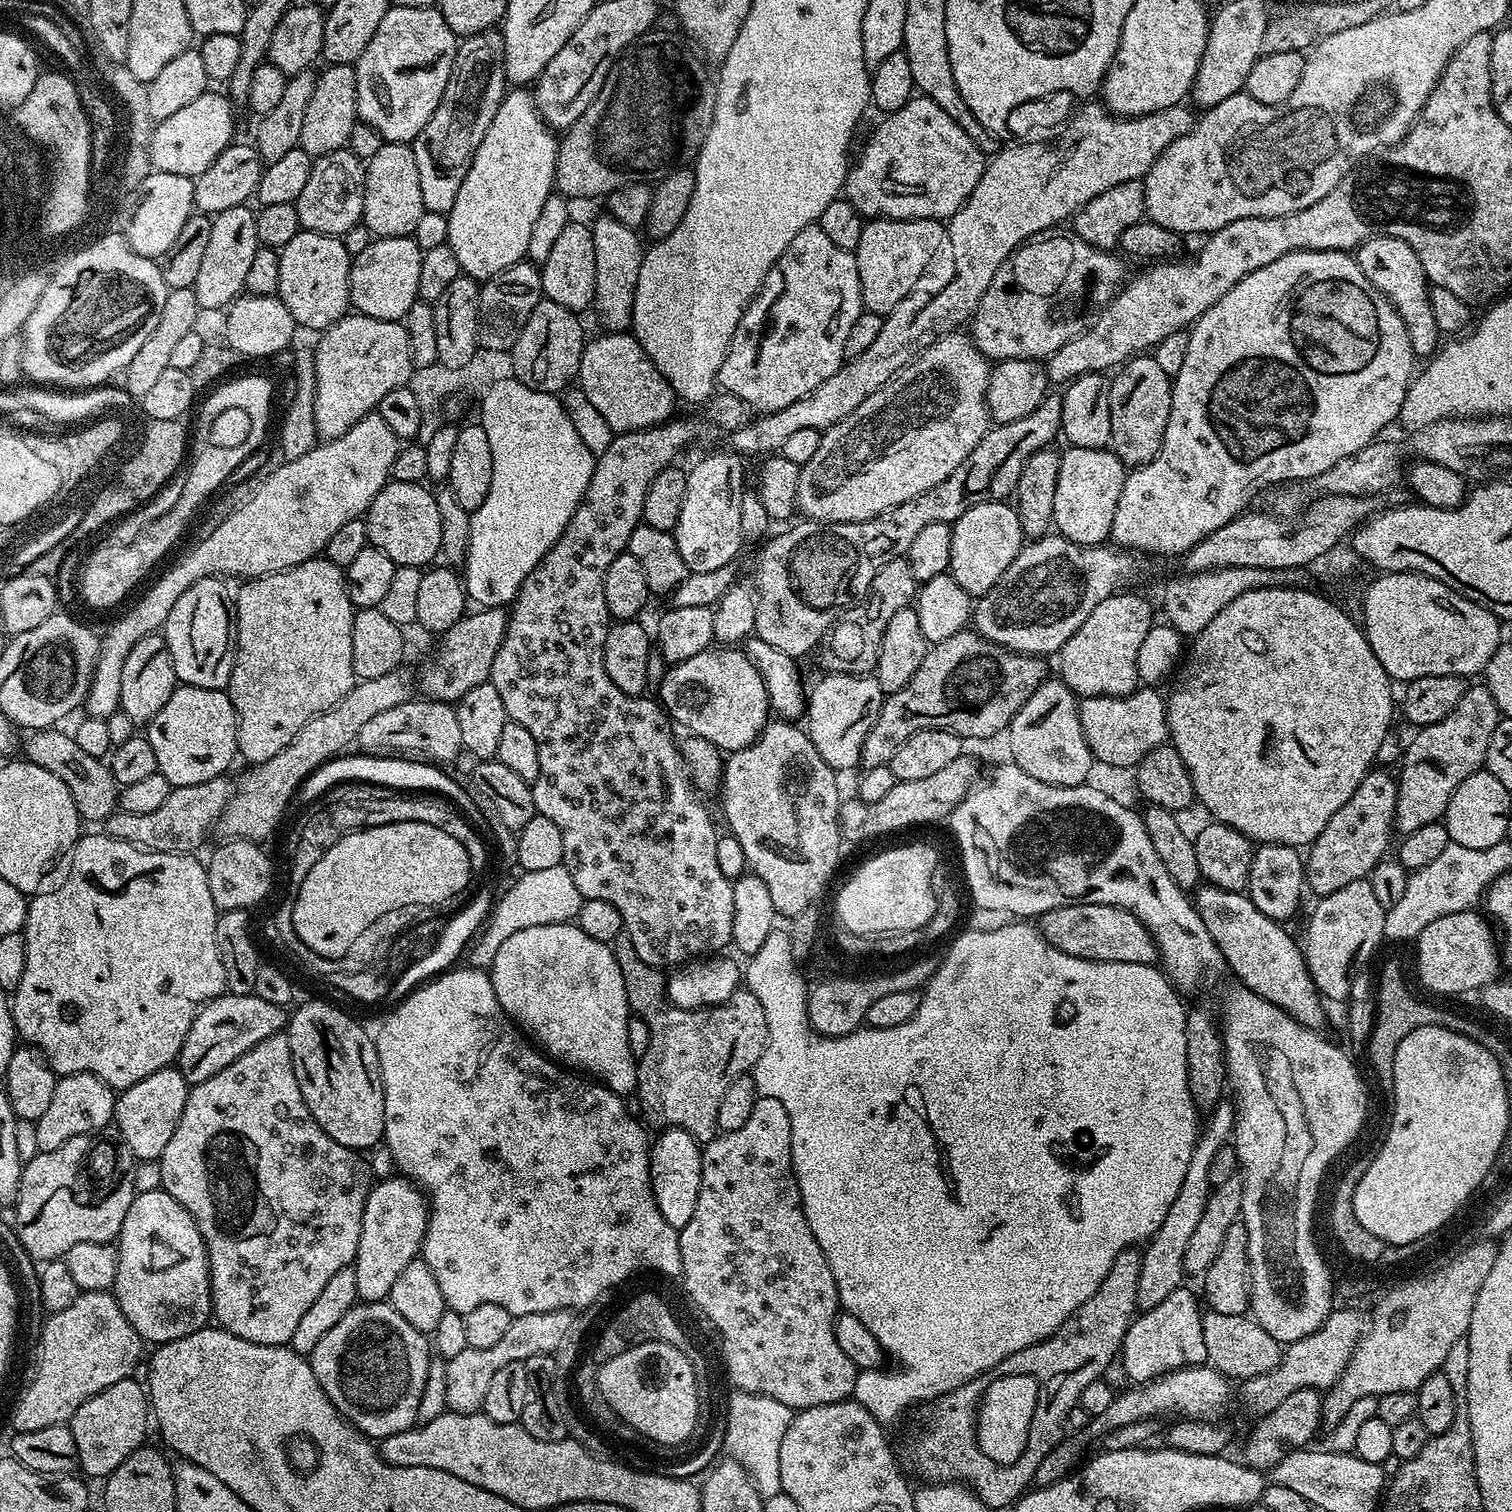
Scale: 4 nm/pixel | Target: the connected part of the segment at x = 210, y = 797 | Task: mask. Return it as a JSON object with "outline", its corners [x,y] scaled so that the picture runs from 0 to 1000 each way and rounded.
{"outline":[[[150,513],[142,513],[139,517],[131,517],[128,520],[114,521],[113,525],[99,538],[86,538],[76,536],[68,543],[69,551],[81,557],[86,557],[89,561],[96,561],[97,563],[118,563],[127,565],[143,546],[143,542],[147,538],[149,530],[155,523],[154,517]]]}

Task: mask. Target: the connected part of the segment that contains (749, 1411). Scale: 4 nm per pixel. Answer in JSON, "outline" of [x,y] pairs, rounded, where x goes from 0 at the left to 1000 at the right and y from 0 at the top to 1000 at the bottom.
{"outline":[[[489,919],[483,922],[485,923],[481,926],[481,939],[479,942],[479,958],[481,962],[493,971],[504,990],[514,989],[517,986],[515,958],[517,957],[517,951],[522,943],[525,932],[517,930],[517,927],[504,922]]]}

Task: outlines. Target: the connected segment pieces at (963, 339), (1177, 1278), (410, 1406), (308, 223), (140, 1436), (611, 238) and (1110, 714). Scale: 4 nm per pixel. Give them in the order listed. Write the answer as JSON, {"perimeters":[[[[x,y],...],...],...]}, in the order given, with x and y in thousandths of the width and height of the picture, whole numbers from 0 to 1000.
{"perimeters":[[[[635,218],[627,220],[623,224],[618,225],[614,230],[610,231],[605,238],[603,238],[591,251],[586,253],[586,255],[583,255],[583,258],[575,261],[575,263],[573,263],[573,266],[570,266],[570,269],[567,269],[567,271],[565,271],[565,274],[557,276],[557,279],[549,282],[544,286],[544,292],[538,300],[538,303],[536,303],[536,306],[529,308],[526,335],[530,339],[532,338],[531,341],[534,343],[543,344],[544,347],[569,347],[571,344],[583,341],[584,339],[588,339],[591,335],[620,321],[620,319],[623,319],[628,313],[631,313],[631,311],[634,311],[634,308],[636,308],[636,306],[640,302],[642,298],[644,298],[644,295],[647,295],[649,290],[653,286],[655,282],[653,253],[656,250],[656,243],[653,236],[647,232],[642,222],[638,220],[637,222],[636,220]]],[[[808,729],[798,736],[797,742],[793,747],[791,757],[787,763],[787,771],[784,771],[784,779],[782,779],[782,784],[779,787],[779,792],[771,802],[769,811],[759,821],[754,832],[753,843],[753,861],[754,868],[760,868],[766,861],[769,861],[773,856],[776,856],[784,849],[783,833],[787,824],[787,819],[790,819],[790,813],[792,813],[792,808],[795,808],[795,803],[798,803],[798,796],[803,788],[800,782],[800,768],[806,763],[808,758],[815,753],[817,748],[817,731],[815,729]]],[[[237,861],[205,895],[208,911],[210,911],[210,917],[213,917],[216,925],[218,925],[228,939],[244,951],[268,947],[275,942],[276,925],[279,925],[279,917],[282,917],[284,899],[284,884],[271,877],[271,874],[256,861]]],[[[229,97],[208,104],[205,118],[202,120],[202,124],[200,125],[200,128],[197,128],[195,134],[199,151],[227,157],[228,153],[231,152],[231,149],[239,147],[241,142],[241,113],[241,109]]],[[[85,911],[75,914],[75,917],[70,917],[70,919],[62,922],[62,925],[52,930],[46,944],[49,956],[52,956],[52,973],[56,977],[71,978],[73,974],[78,972],[78,970],[81,970],[83,964],[94,957],[98,944],[99,947],[99,929],[96,916],[93,913],[92,915],[90,911]]],[[[397,142],[394,146],[391,146],[393,157],[393,189],[394,197],[393,207],[397,211],[400,220],[415,220],[418,216],[419,205],[419,192],[422,189],[422,179],[425,176],[425,171],[427,166],[423,162],[421,151],[415,151],[405,143]]],[[[754,454],[747,460],[718,460],[714,463],[716,485],[726,503],[751,509],[761,496],[773,489],[772,467],[771,461],[765,458],[764,454]]]]}

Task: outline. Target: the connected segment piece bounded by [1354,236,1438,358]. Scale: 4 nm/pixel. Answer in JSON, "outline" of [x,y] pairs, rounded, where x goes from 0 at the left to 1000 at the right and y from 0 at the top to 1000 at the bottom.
{"outline":[[[907,156],[901,160],[896,167],[898,176],[912,193],[925,205],[927,213],[930,216],[930,221],[933,221],[933,229],[937,236],[944,237],[951,229],[951,220],[948,208],[946,206],[946,197],[944,196],[945,187],[940,179],[940,173],[938,173],[938,168],[933,165],[927,157],[919,156]]]}

